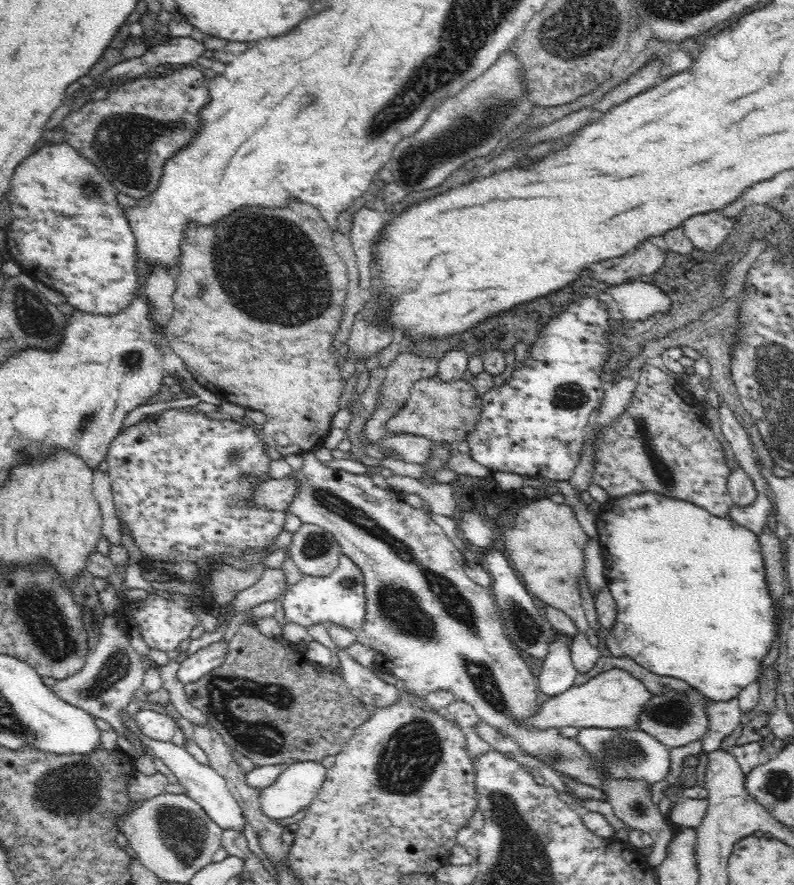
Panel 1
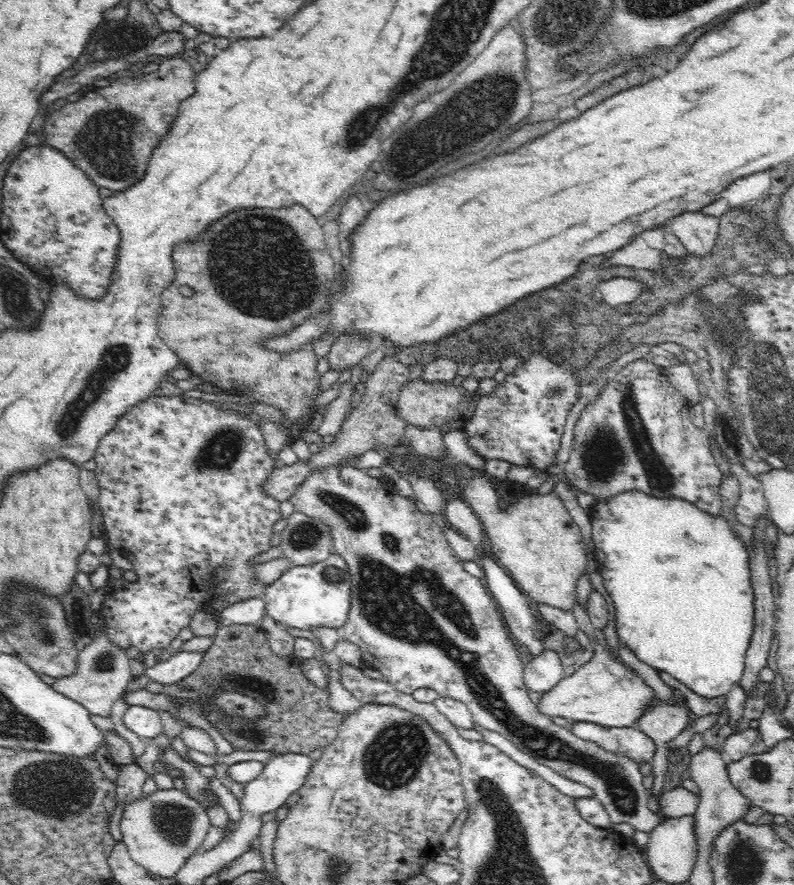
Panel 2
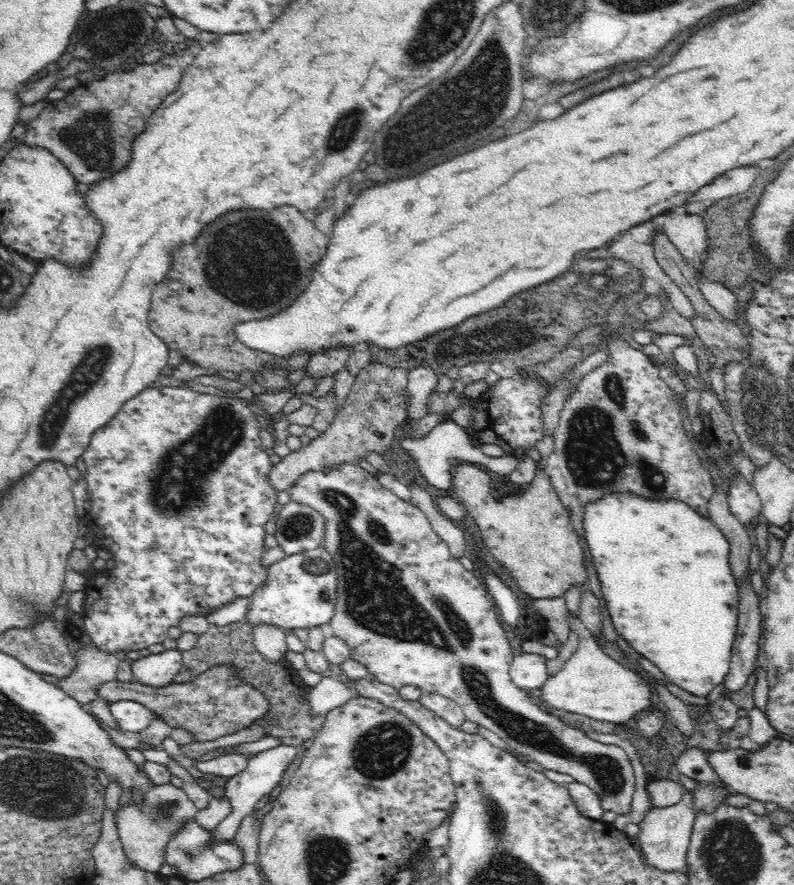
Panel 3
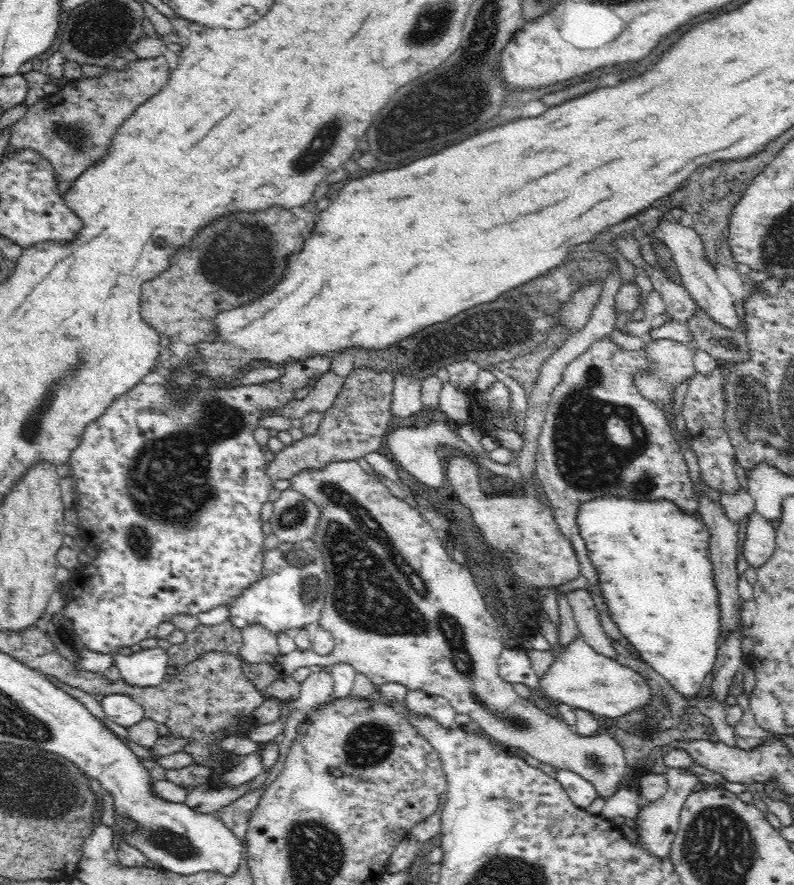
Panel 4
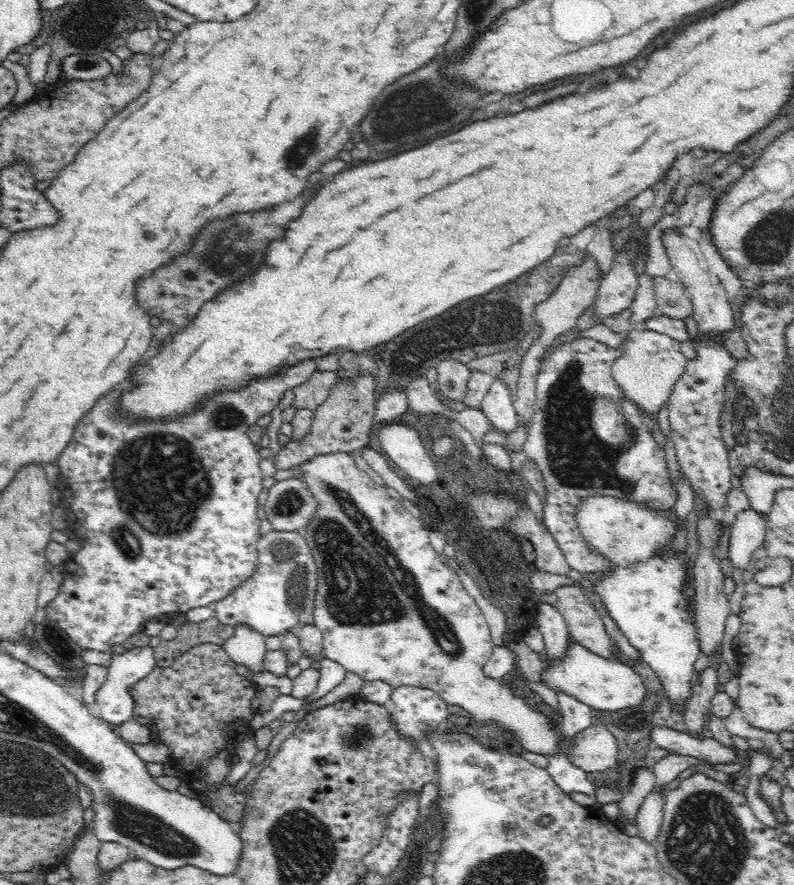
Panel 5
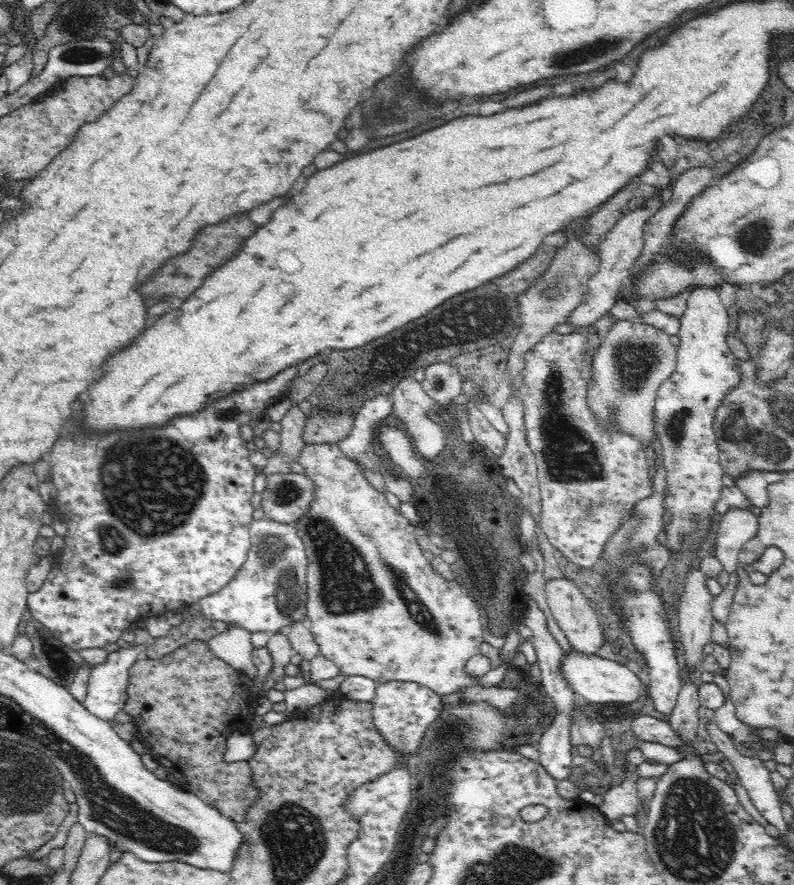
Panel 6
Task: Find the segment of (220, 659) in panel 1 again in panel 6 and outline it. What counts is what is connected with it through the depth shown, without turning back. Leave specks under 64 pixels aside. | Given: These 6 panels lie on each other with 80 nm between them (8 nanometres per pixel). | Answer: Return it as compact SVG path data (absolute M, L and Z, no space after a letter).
M132 644L128 648L121 648L119 651L111 652L106 659L106 662L101 665L94 665L92 676L88 680L88 696L82 703L83 705L98 718L105 721L114 722L119 712L122 712L126 706L127 688L129 686L131 670L138 662L148 659L146 648L137 644Z

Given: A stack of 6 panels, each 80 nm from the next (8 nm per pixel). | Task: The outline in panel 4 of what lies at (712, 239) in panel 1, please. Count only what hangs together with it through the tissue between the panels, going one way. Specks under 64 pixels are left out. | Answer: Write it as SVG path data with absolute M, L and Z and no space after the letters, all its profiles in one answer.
M661 220L657 231L654 234L655 239L661 239L669 248L671 255L674 256L674 262L678 265L685 288L692 295L692 298L718 323L726 328L736 329L740 324L740 318L734 309L734 301L726 287L721 286L716 272L708 268L706 258L704 257L704 246L700 239L700 234L694 227L684 226L677 222Z

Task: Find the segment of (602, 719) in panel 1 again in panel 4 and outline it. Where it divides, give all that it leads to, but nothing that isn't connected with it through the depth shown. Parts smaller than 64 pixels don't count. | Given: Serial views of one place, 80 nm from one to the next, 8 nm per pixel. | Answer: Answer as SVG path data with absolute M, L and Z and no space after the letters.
M581 636L563 647L552 667L540 678L542 698L566 704L573 709L590 711L594 716L614 720L651 700L650 687L639 673L612 658L596 652Z

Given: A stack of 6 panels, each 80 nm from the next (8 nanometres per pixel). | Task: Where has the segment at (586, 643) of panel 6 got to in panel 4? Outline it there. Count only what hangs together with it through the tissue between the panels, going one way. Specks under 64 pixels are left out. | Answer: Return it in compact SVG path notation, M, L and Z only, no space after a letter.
M576 590L568 593L567 597L576 618L580 636L596 652L614 659L616 651L614 651L612 641L606 637L606 632L598 620L598 608L592 595L585 590Z

